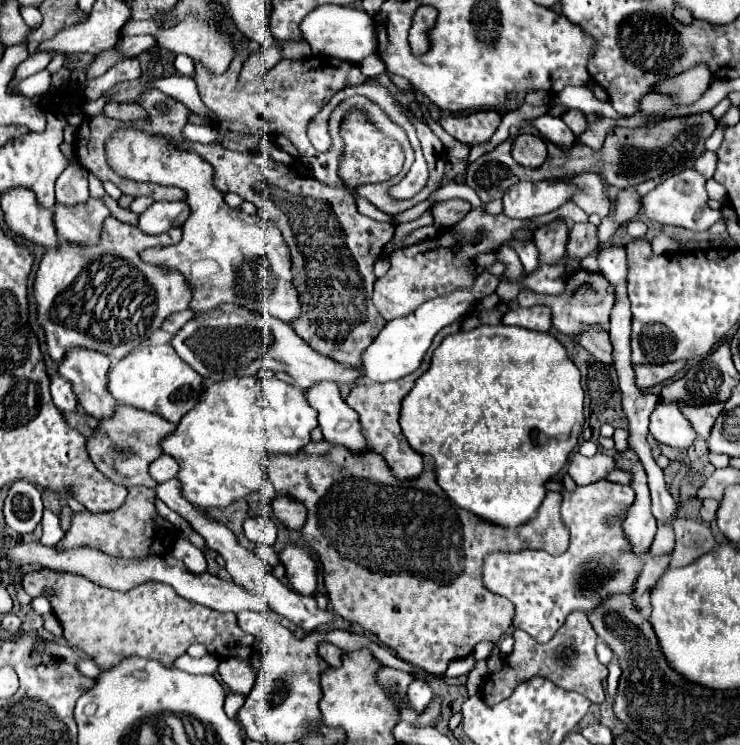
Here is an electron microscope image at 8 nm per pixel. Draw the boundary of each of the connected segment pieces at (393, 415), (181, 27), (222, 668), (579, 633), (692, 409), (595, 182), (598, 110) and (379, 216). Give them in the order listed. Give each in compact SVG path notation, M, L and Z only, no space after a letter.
M455 322L455 324L451 324L449 328L445 328L439 336L435 336L435 346L431 346L431 348L427 350L427 354L425 354L425 358L423 358L419 370L415 370L413 374L409 374L409 376L405 376L405 378L399 378L399 380L393 380L393 382L383 382L383 384L369 384L369 386L367 386L367 384L359 384L359 386L355 386L355 388L351 390L351 394L349 394L349 398L347 398L347 404L359 414L359 420L361 420L361 424L363 424L363 432L365 432L365 436L367 436L367 440L369 440L369 446L389 462L389 466L393 468L395 476L401 478L401 480L417 478L417 476L423 472L423 456L421 456L419 452L415 452L415 450L407 444L407 438L403 436L401 426L399 426L401 402L403 402L403 398L411 392L411 388L415 386L415 380L417 380L423 372L427 372L427 368L431 366L431 356L433 356L435 348L441 344L441 340L443 340L447 334L457 332L459 326L461 326L461 322Z
M189 16L185 22L177 24L175 28L169 28L169 30L163 30L159 28L153 20L129 20L125 24L125 28L119 30L119 36L139 36L139 34L149 34L157 40L159 48L165 48L169 52L175 52L175 54L185 54L189 56L195 64L203 64L211 74L223 74L227 68L229 68L229 62L233 58L233 52L231 52L231 44L229 42L229 36L223 34L219 30L219 26L211 26L211 22L201 22L197 16Z
M257 658L249 662L241 662L241 660L221 660L219 668L217 668L221 680L229 686L231 692L235 694L243 694L247 696L255 684L255 676L257 676Z
M583 612L569 614L565 624L559 628L559 632L547 644L539 644L539 642L531 640L531 636L527 636L527 632L523 632L523 630L515 630L513 638L515 638L515 646L513 646L513 652L505 658L503 670L497 674L489 674L489 678L485 682L485 688L483 688L485 704L489 704L489 706L499 704L507 696L511 696L511 692L523 680L529 680L535 676L549 678L551 682L555 682L557 686L561 686L565 690L575 690L575 692L587 696L589 700L593 700L595 704L603 702L603 698L605 698L603 680L607 678L607 668L597 660L597 652L595 652L597 634L591 628L591 624Z
M715 402L715 404L707 404L707 406L685 406L685 404L679 404L679 408L687 416L691 426L695 428L695 432L707 442L707 436L711 434L711 428L715 424L715 416L719 416L719 412L723 410L723 402Z
M581 172L575 176L575 184L579 184L579 188L583 186L583 192L579 192L579 196L575 196L573 200L579 208L583 208L587 214L597 212L601 218L609 214L611 200L607 198L607 192L603 196L603 184L597 174Z
M566 86L560 93L550 97L549 104L562 105L569 109L579 109L587 116L601 115L608 118L619 119L625 116L617 113L608 101L600 101L589 87Z
M357 200L357 210L363 214L363 216L369 216L369 218L373 218L373 220L381 220L381 222L389 222L389 214L383 214L383 212L379 212L373 204L369 204L367 200Z

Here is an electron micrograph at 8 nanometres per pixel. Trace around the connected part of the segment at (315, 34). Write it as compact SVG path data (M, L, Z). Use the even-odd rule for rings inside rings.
M319 6L305 16L299 28L315 56L329 56L357 64L369 54L377 52L375 20L367 12L353 6Z

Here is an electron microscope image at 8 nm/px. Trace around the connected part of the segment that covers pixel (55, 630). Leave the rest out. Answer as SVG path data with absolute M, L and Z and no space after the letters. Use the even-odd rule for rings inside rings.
M48 613L43 615L43 620L44 620L44 628L47 631L49 631L57 638L63 637L60 622L54 614Z

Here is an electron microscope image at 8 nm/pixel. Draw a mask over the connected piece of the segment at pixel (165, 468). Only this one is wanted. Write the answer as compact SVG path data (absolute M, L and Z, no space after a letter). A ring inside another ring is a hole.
M163 454L161 458L157 458L157 460L151 464L149 472L151 472L153 478L169 478L169 480L171 480L171 478L177 476L179 464L177 464L177 460L175 460L173 456Z

